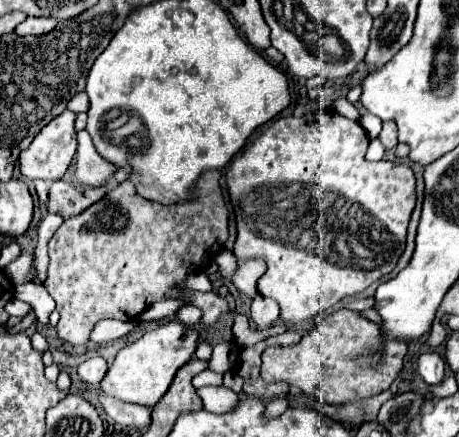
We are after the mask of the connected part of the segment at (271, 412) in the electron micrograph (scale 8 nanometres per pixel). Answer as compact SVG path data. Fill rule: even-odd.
M284 397L284 399L266 401L266 411L264 411L264 415L266 415L268 419L276 419L278 415L282 415L282 413L286 411L286 407L288 407L288 399L286 399L286 397Z

